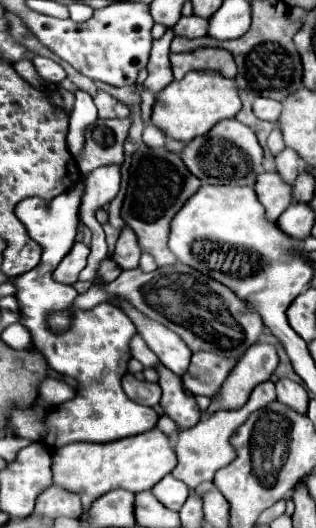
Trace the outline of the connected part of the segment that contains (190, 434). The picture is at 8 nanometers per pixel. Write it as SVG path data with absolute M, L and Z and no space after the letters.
M264 381L264 383L260 383L252 391L248 403L242 409L236 409L236 411L216 411L210 417L202 417L198 421L198 425L194 425L190 429L184 429L178 435L178 441L176 441L176 447L174 447L174 451L178 455L178 465L172 469L172 475L176 479L180 479L182 483L186 483L188 489L196 489L200 483L212 481L214 479L214 473L218 469L226 467L236 457L232 445L230 445L230 437L236 431L236 427L240 427L250 417L250 413L262 409L264 405L268 405L274 399L276 399L274 383L272 381Z

